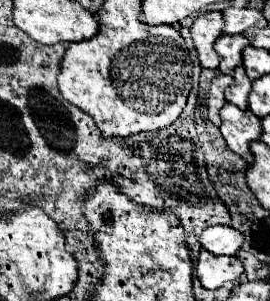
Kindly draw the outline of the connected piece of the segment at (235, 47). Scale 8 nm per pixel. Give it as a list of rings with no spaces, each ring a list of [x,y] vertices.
[[[220,35],[214,43],[216,53],[220,55],[220,73],[232,75],[234,67],[242,63],[242,49],[248,45],[248,39],[244,35]]]

